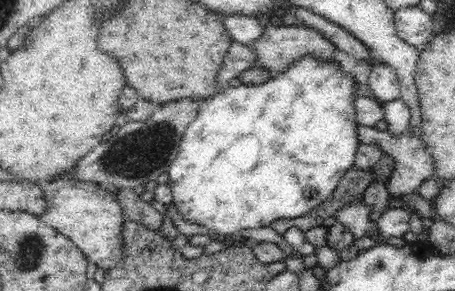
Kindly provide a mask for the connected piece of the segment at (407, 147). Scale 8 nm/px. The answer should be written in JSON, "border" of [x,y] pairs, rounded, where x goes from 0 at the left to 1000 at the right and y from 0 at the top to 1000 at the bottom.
{"border":[[[785,423],[780,433],[780,464],[798,495],[833,495],[840,505],[840,522],[864,536],[868,550],[868,577],[853,605],[844,629],[857,677],[877,680],[890,667],[912,663],[916,643],[934,612],[952,608],[952,553],[947,553],[947,526],[938,526],[938,512],[930,505],[925,485],[925,450],[921,440],[914,447],[895,447],[886,460],[859,471],[851,450],[833,450],[820,436],[798,433]]]}

